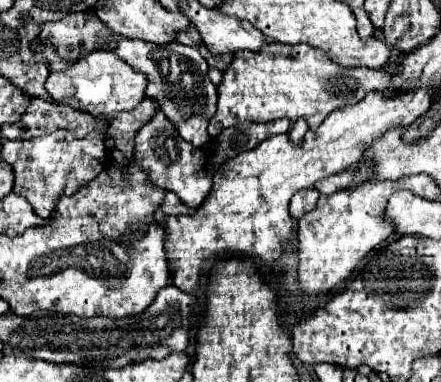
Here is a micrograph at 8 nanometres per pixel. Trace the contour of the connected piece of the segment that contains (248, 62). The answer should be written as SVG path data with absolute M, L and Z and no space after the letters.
M273 42L269 46L265 46L265 50L261 50L259 54L253 54L249 50L233 54L233 62L231 66L223 72L223 82L219 86L219 102L217 102L217 114L211 118L209 122L209 136L217 136L221 130L231 128L235 124L241 124L245 120L249 122L271 122L277 118L289 118L291 122L305 118L311 130L317 130L321 126L321 122L335 110L335 108L343 108L349 104L357 104L359 100L363 100L369 92L381 92L383 96L397 96L405 90L419 90L421 82L409 82L405 88L395 90L393 88L393 74L385 72L385 70L367 70L367 68L343 68L337 62L333 62L327 52L323 50L313 50L307 44L279 44Z

